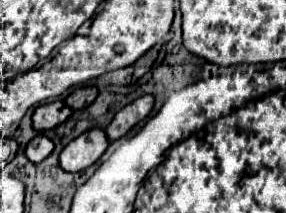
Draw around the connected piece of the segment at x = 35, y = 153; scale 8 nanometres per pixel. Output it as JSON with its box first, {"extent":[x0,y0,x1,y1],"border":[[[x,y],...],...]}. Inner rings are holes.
{"extent":[26,135,54,163],"border":[[[36,135],[28,145],[26,145],[26,157],[32,161],[32,163],[40,163],[42,159],[46,159],[54,149],[54,143],[46,137],[46,135]]]}

